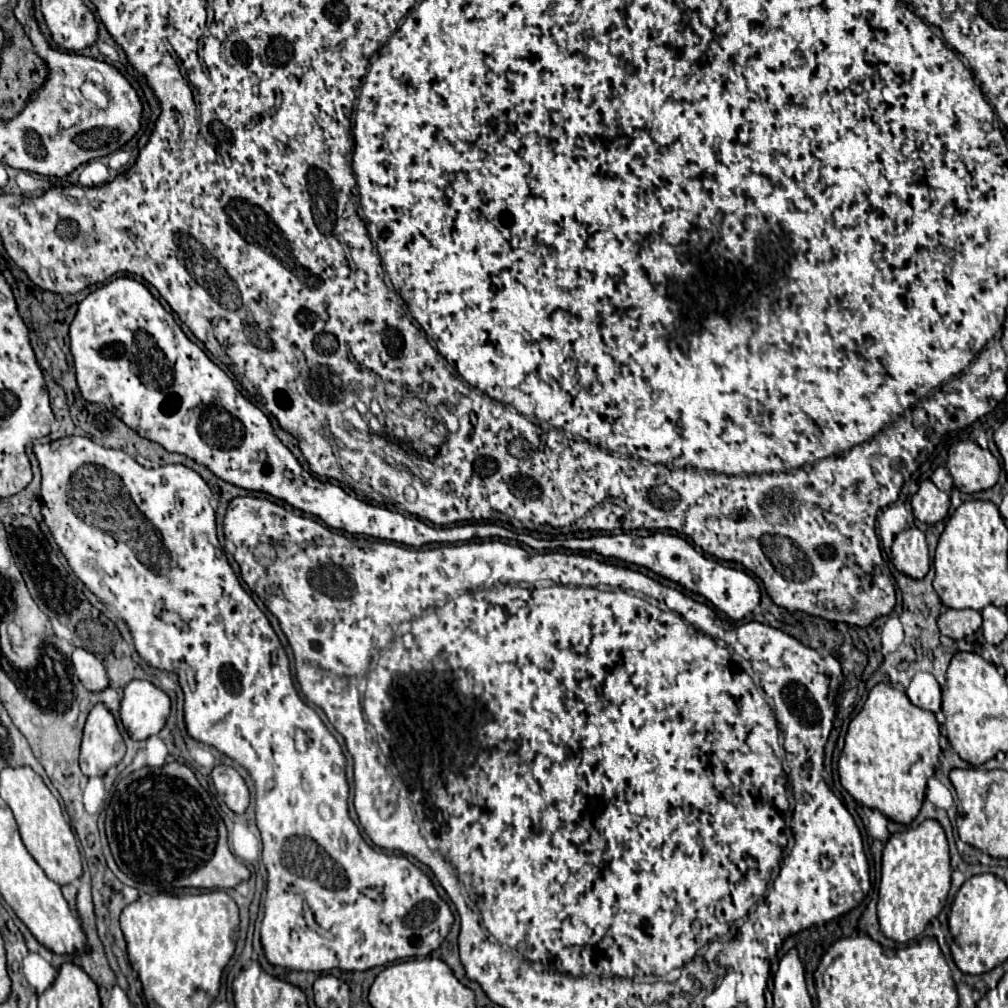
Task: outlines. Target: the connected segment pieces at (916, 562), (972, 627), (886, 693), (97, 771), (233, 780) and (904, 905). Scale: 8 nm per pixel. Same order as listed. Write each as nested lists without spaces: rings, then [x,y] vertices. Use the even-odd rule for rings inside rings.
[[[918,528],[902,530],[892,544],[892,564],[910,578],[924,578],[930,570],[928,544]]]
[[[948,608],[938,616],[938,628],[944,636],[952,640],[960,640],[964,636],[974,634],[982,624],[982,616],[978,610],[954,610]]]
[[[880,682],[870,690],[862,710],[848,724],[846,744],[840,754],[840,762],[838,762],[840,784],[860,804],[880,810],[886,818],[898,824],[910,824],[920,812],[920,806],[926,794],[926,782],[930,776],[934,776],[938,754],[940,754],[940,728],[938,728],[936,716],[928,710],[914,706],[908,700],[904,690],[898,690],[890,684]]]
[[[98,702],[84,726],[80,752],[80,768],[84,776],[104,776],[112,766],[120,764],[126,754],[124,740],[116,728],[110,710]]]
[[[220,764],[220,766],[214,766],[214,770],[212,770],[212,782],[214,782],[218,794],[222,796],[222,800],[226,802],[226,806],[236,814],[244,814],[244,810],[248,808],[250,792],[248,792],[242,776],[232,766]]]
[[[936,820],[896,832],[888,838],[882,852],[882,880],[878,890],[878,920],[886,938],[908,942],[940,914],[946,904],[952,869],[944,828]]]

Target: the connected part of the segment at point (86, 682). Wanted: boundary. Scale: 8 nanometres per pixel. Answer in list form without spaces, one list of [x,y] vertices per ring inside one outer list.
[[[76,648],[72,654],[72,664],[74,664],[74,670],[76,670],[82,686],[88,692],[102,692],[110,686],[106,670],[94,654],[90,654],[82,648]]]

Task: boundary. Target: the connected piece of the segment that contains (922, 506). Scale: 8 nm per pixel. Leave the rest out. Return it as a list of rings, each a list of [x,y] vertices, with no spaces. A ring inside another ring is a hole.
[[[924,480],[912,496],[912,514],[924,524],[940,522],[950,508],[950,496],[938,490],[930,480]]]

